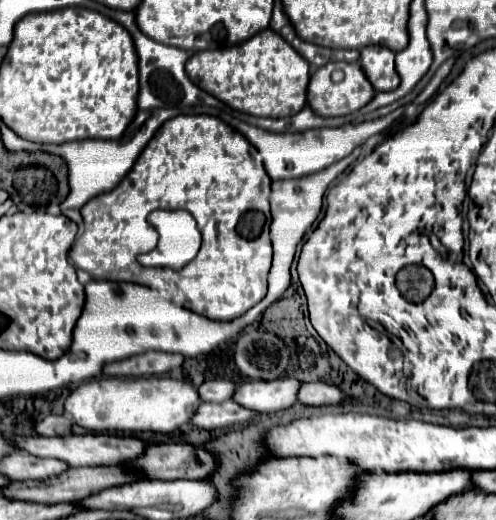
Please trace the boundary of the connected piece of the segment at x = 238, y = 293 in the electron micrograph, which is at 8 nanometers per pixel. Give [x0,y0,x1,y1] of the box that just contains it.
[69,114,273,318]

